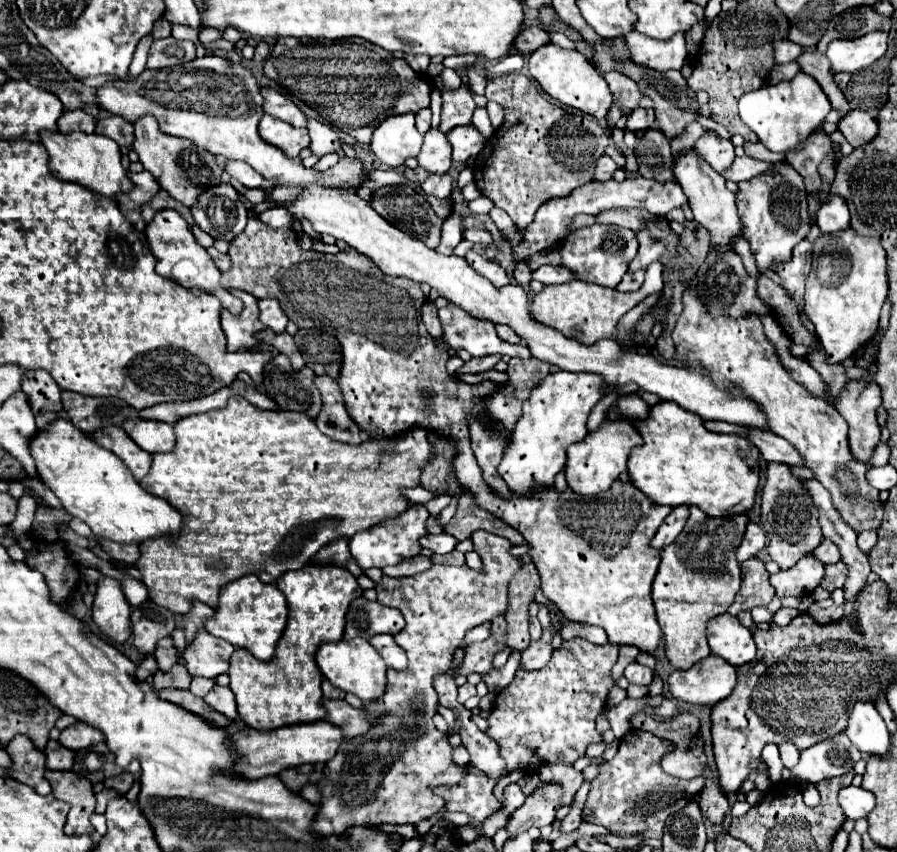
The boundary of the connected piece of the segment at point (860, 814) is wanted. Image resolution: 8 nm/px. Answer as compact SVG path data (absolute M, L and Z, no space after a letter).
M846 786L840 790L840 806L846 814L846 818L850 820L858 820L858 818L866 818L868 812L874 808L874 796L868 794L868 790L864 788L856 788L856 786Z

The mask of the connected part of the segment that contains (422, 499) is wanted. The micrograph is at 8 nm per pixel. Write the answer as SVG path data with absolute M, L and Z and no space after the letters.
M418 486L414 490L406 490L406 498L410 498L410 502L414 502L414 504L426 504L428 500L432 500L436 496L438 496L438 492L430 492L422 486Z

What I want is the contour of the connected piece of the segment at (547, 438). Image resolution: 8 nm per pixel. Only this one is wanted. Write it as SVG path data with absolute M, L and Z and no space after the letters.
M560 370L548 374L532 390L530 398L524 402L524 414L506 444L504 458L498 464L498 474L514 494L532 496L538 490L554 486L554 476L566 462L566 448L588 434L586 418L592 406L612 388L614 386L606 386L598 374L570 374Z

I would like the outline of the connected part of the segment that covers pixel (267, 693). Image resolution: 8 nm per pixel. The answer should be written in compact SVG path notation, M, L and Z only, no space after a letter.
M304 566L302 570L292 570L282 574L278 578L278 588L288 598L288 626L276 646L274 658L270 662L258 662L254 656L246 650L236 650L230 658L229 687L236 694L238 704L238 716L240 720L254 728L254 730L276 730L290 724L302 724L302 722L316 722L326 716L326 708L320 708L322 702L322 672L316 666L316 650L320 642L338 642L344 634L344 616L350 606L350 602L358 596L362 596L362 588L358 586L356 578L346 570L338 566Z

